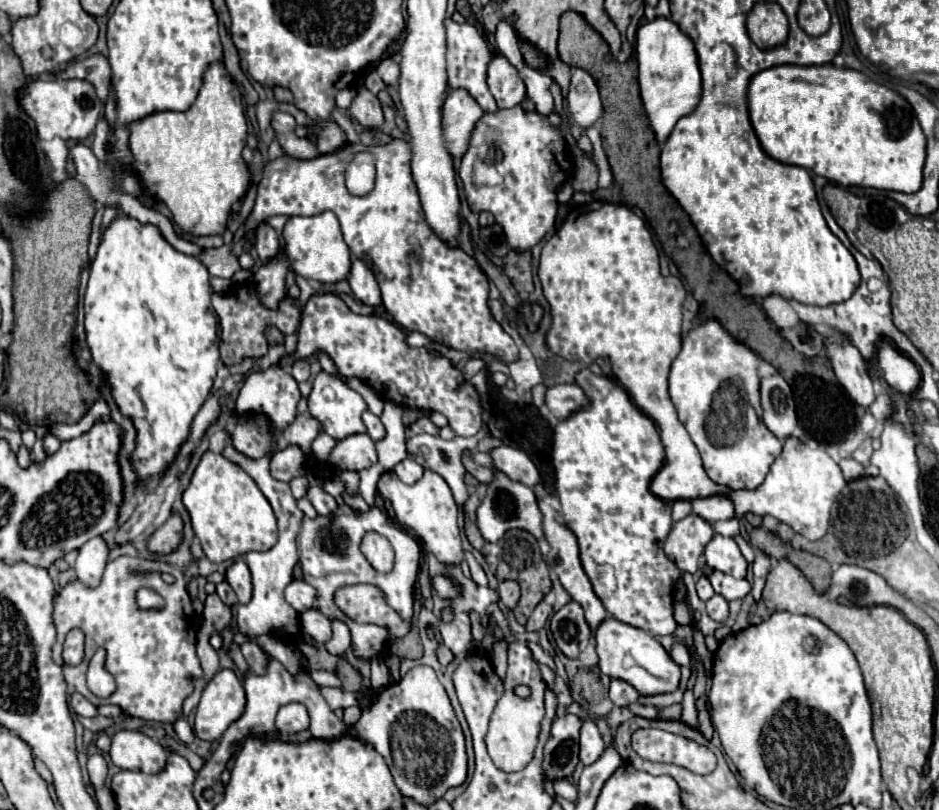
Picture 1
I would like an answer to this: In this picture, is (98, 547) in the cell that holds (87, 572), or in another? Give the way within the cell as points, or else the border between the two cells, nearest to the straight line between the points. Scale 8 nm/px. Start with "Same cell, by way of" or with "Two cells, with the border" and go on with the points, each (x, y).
Same cell, by way of (92, 560)

